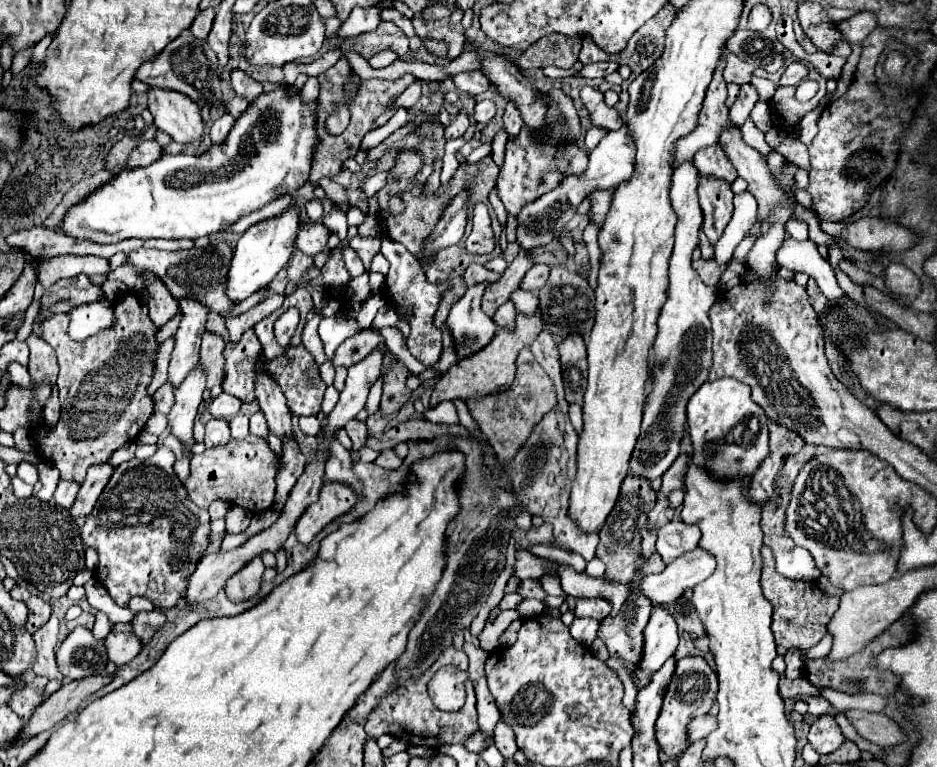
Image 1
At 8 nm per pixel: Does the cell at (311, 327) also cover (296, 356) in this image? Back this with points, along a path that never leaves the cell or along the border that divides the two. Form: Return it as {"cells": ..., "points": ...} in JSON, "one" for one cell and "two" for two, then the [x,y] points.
{"cells":"two","points":[[302,344],[314,357],[319,368]]}

